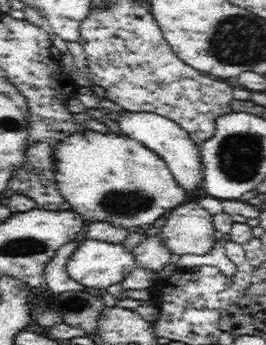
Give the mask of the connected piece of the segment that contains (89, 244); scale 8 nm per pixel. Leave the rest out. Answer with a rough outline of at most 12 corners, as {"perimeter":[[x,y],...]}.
{"perimeter":[[86,238],[66,272],[84,287],[121,283],[137,266],[130,244]]}

